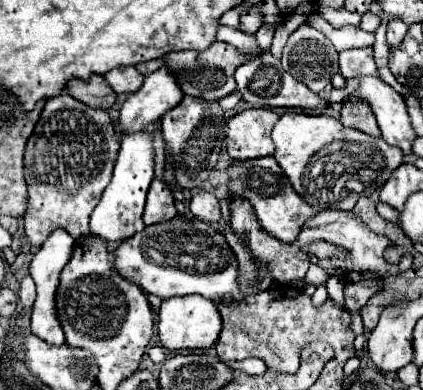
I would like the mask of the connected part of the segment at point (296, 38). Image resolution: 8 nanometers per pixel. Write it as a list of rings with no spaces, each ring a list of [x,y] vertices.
[[[302,25],[290,37],[282,51],[282,67],[286,73],[308,85],[312,93],[320,95],[326,85],[330,85],[330,77],[338,73],[334,67],[338,61],[338,53],[332,43],[314,27]]]

